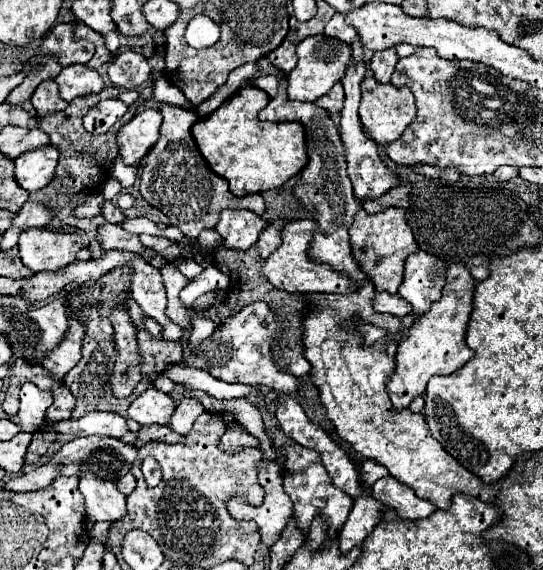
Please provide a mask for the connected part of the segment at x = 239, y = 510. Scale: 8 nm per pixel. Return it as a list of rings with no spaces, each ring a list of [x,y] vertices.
[[[262,461],[260,483],[264,487],[264,503],[260,507],[252,507],[242,499],[232,499],[230,513],[238,519],[256,521],[262,543],[272,547],[280,539],[288,521],[294,517],[294,503],[282,489],[282,469],[276,461]]]

